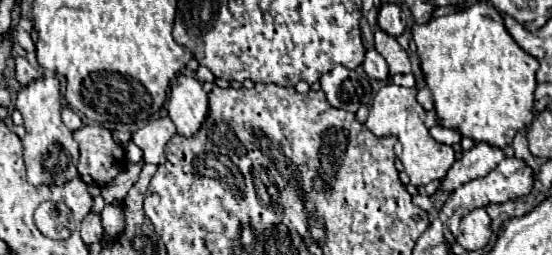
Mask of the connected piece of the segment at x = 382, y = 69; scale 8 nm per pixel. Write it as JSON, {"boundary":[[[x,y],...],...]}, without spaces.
{"boundary":[[[368,50],[366,52],[362,68],[374,80],[382,80],[382,82],[388,80],[388,64],[386,64],[386,60],[376,50]]]}

